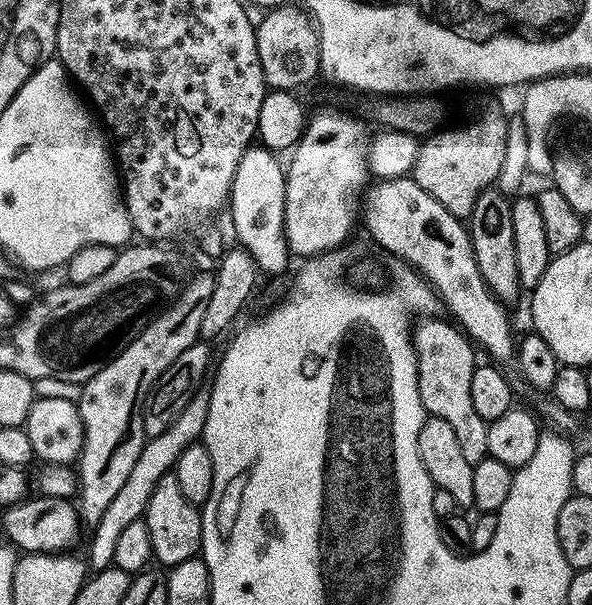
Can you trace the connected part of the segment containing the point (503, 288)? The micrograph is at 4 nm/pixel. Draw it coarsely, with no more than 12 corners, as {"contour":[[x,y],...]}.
{"contour":[[491,187],[468,218],[476,265],[494,297],[522,293],[511,200]]}

